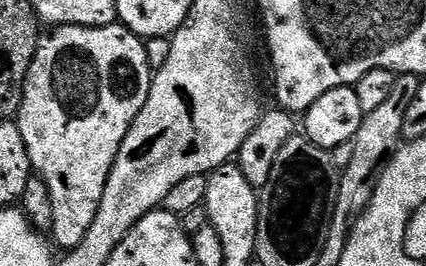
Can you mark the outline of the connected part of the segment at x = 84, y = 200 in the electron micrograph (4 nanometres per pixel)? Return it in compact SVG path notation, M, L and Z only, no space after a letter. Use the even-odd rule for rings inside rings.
M115 22L103 28L81 28L79 24L64 24L51 27L47 32L50 33L47 36L45 33L39 39L34 61L26 75L22 105L18 107L16 119L20 126L20 134L24 134L24 146L28 146L31 169L46 183L48 194L52 198L52 226L49 231L54 235L53 243L55 245L58 243L62 250L69 250L80 246L80 242L84 242L84 234L88 234L88 226L92 226L92 222L96 218L96 210L100 206L100 198L104 198L104 186L108 182L110 171L116 162L116 154L120 150L132 122L140 114L140 110L144 110L144 102L148 102L152 69L148 62L143 37L137 36L121 23Z

